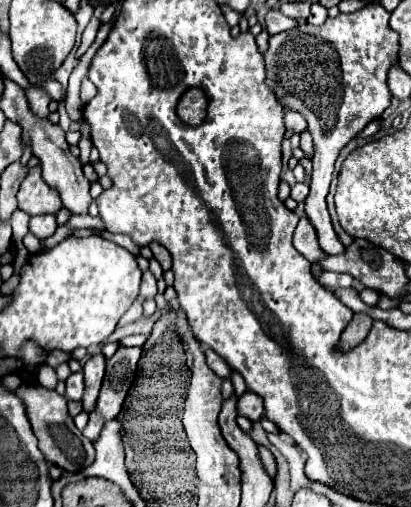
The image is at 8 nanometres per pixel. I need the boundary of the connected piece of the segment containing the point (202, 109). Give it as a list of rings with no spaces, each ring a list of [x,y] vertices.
[[[192,87],[180,97],[180,101],[176,105],[176,115],[180,117],[182,123],[196,127],[196,125],[204,123],[204,119],[206,119],[206,105],[208,105],[208,101],[206,101],[204,91],[198,87]]]

